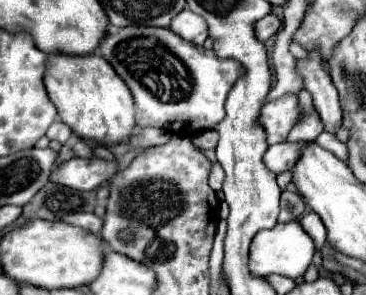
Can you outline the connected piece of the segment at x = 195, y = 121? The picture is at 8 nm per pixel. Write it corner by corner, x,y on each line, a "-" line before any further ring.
127,27
127,29
111,29
109,37
99,45
97,55
105,57
117,75
127,83
133,93
137,119
141,127
159,127
167,131
203,131
211,129
225,117
225,97
233,87
233,81
243,75
243,67
233,59
217,59
213,51
203,47
195,47
175,35
171,29
155,29
155,27

